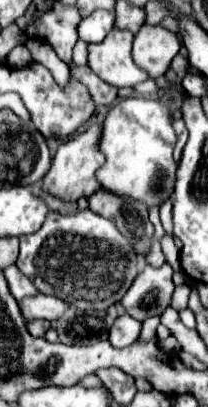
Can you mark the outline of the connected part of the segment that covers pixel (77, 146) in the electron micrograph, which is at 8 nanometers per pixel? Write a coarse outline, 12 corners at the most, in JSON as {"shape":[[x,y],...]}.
{"shape":[[101,125],[59,145],[41,189],[77,201],[99,189]]}

